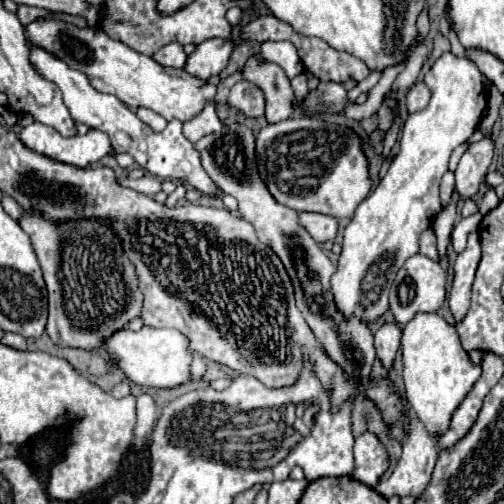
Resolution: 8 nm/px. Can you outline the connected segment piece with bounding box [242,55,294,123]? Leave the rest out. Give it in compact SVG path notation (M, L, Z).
M250 55L242 77L256 83L266 95L266 121L278 123L294 113L294 91L284 69L276 63L262 61L258 55Z

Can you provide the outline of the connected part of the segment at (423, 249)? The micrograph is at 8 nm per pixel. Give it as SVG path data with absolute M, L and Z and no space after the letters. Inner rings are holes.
M428 227L422 235L420 235L420 253L430 257L430 259L438 259L438 249L436 249L436 235L434 229Z

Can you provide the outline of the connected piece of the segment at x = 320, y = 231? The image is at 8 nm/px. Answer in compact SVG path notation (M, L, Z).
M300 213L298 215L300 225L304 225L304 229L312 235L314 241L330 241L336 237L338 231L338 221L330 215L322 215L322 213Z

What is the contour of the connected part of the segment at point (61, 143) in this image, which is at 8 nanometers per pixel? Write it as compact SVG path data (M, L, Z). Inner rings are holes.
M38 121L24 127L20 139L28 149L36 153L78 167L88 167L112 151L108 135L98 129L90 129L86 135L62 137L56 129Z

